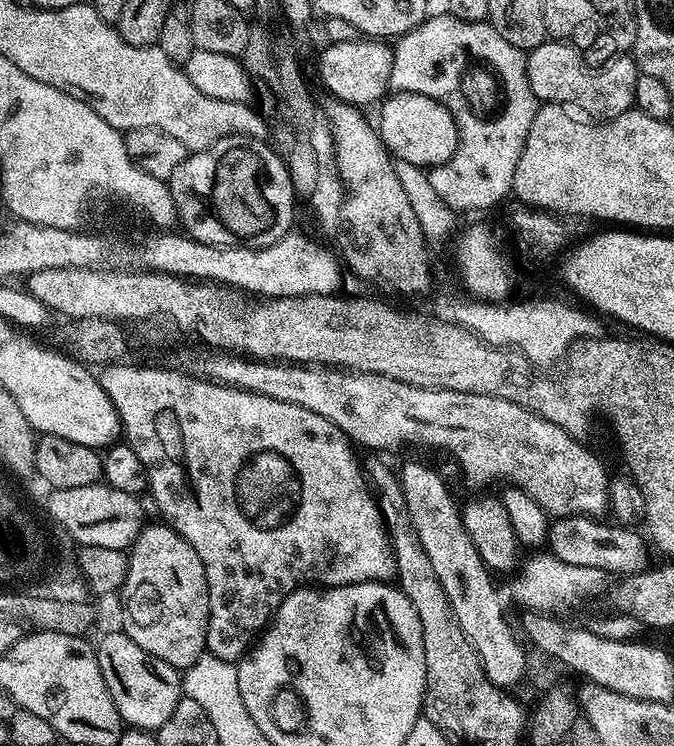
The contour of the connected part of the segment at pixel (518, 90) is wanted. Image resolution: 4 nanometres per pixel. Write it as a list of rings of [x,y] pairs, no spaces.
[[[429,15],[419,26],[395,41],[388,87],[392,92],[426,94],[450,110],[460,132],[460,145],[447,163],[427,169],[430,185],[456,214],[484,212],[502,203],[512,192],[514,170],[526,146],[538,101],[530,90],[528,61],[521,49],[510,46],[510,42],[506,42],[506,38],[502,38],[491,23],[470,24],[457,16],[443,15]]]

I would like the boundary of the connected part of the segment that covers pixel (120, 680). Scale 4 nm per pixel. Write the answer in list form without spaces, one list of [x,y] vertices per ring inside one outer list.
[[[106,632],[99,637],[100,641],[95,641],[94,647],[96,650],[96,657],[98,658],[98,666],[102,670],[102,678],[106,682],[106,690],[110,690],[110,698],[114,702],[114,706],[118,710],[121,721],[125,725],[138,728],[141,730],[155,730],[162,726],[162,722],[166,722],[166,718],[170,718],[170,714],[174,714],[174,706],[178,706],[180,697],[182,695],[182,676],[177,668],[170,666],[166,662],[162,662],[162,658],[154,658],[154,654],[146,654],[146,650],[142,650],[142,646],[138,646],[138,642],[134,642],[129,638],[125,632]]]

